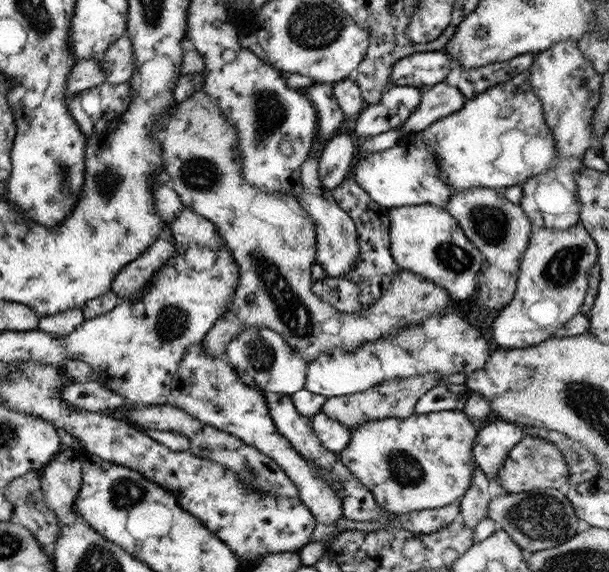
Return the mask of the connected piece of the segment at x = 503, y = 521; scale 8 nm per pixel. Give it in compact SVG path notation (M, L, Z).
M537 489L519 493L506 493L503 496L492 498L487 504L488 517L492 519L497 529L504 530L507 535L518 545L522 551L539 551L540 549L551 549L561 545L564 541L571 539L577 531L576 514L566 498L564 490Z

